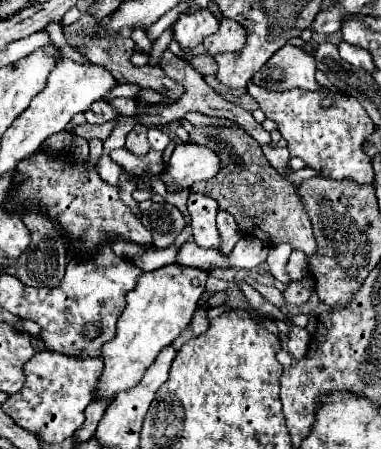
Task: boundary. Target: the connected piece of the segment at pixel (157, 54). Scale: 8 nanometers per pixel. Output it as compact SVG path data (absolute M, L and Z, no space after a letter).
M173 28L166 29L154 42L152 46L152 52L148 58L149 66L158 66L162 58L162 53L169 46L172 40Z

